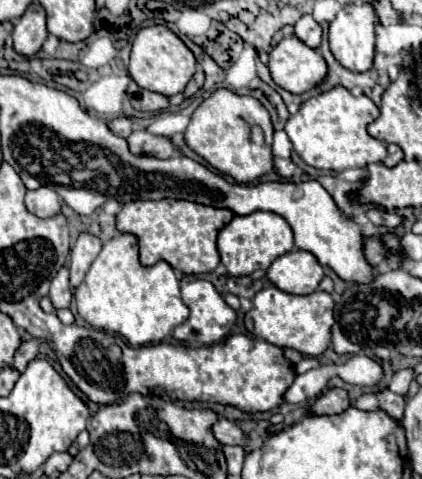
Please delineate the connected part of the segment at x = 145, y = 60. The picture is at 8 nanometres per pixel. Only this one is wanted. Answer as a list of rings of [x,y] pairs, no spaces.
[[[166,26],[142,28],[136,34],[136,38],[132,42],[128,74],[140,88],[146,88],[146,90],[152,90],[152,92],[158,92],[158,94],[164,94],[164,96],[174,96],[174,94],[178,94],[186,88],[194,70],[196,70],[194,54]]]

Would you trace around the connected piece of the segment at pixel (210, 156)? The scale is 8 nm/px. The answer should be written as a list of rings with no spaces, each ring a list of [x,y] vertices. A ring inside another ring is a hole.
[[[216,90],[190,116],[190,124],[184,132],[184,142],[218,172],[232,176],[238,184],[248,184],[274,168],[270,148],[272,134],[274,130],[270,114],[256,98],[238,96],[230,90]]]

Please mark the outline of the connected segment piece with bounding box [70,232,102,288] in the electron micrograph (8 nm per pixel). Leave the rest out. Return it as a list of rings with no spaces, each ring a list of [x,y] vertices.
[[[88,232],[78,236],[78,240],[76,240],[76,244],[74,244],[72,252],[70,252],[70,284],[74,288],[84,280],[92,260],[98,256],[100,248],[102,248],[100,238],[96,238],[96,236],[88,234]]]

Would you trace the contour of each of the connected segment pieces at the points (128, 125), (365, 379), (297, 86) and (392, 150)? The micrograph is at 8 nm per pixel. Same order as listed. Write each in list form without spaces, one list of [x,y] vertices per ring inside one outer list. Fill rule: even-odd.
[[[122,116],[122,118],[114,118],[108,122],[108,128],[116,134],[116,136],[122,136],[122,138],[128,138],[132,134],[132,120]]]
[[[352,356],[346,364],[332,366],[332,370],[344,382],[358,384],[358,386],[376,386],[382,378],[382,368],[378,366],[376,360],[368,356]]]
[[[288,36],[272,48],[268,68],[274,82],[292,94],[312,90],[328,76],[322,54],[296,40],[296,36]]]
[[[388,144],[388,156],[386,156],[386,160],[384,160],[384,166],[392,168],[392,166],[396,166],[396,164],[402,162],[402,160],[404,160],[402,148],[396,146],[396,144]]]

